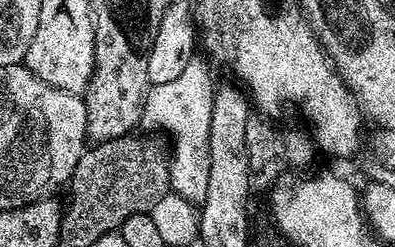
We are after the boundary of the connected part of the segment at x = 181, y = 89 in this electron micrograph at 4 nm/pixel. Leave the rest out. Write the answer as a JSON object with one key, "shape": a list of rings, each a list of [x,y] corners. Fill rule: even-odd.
{"shape":[[[194,55],[187,67],[183,67],[183,75],[171,79],[171,83],[152,86],[146,92],[145,106],[141,109],[142,126],[163,129],[166,134],[176,134],[176,140],[171,144],[176,164],[168,169],[168,188],[176,196],[190,203],[200,203],[207,195],[209,131],[215,84],[213,85],[212,79],[209,78],[210,62],[206,61],[201,55]]]}

